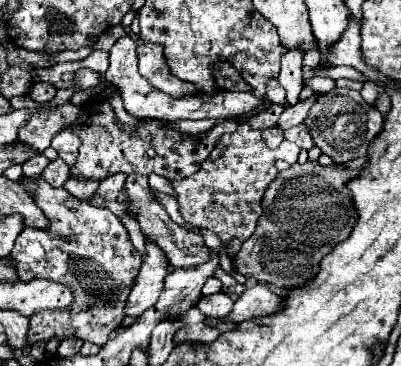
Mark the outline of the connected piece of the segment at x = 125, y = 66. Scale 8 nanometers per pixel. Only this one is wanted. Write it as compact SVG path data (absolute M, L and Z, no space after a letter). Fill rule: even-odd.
M128 35L120 37L112 49L110 49L110 67L104 73L104 79L120 87L120 95L124 99L124 109L134 115L136 119L152 117L152 119L164 119L164 121L180 121L180 119L226 119L226 117L240 117L246 115L262 105L262 99L258 99L252 93L242 91L216 91L216 95L188 95L174 99L170 95L164 95L152 87L148 87L148 81L140 77L138 63L136 63L136 41Z

